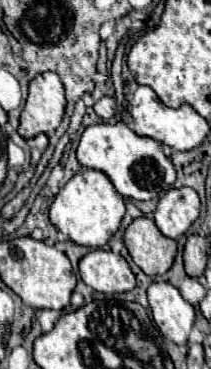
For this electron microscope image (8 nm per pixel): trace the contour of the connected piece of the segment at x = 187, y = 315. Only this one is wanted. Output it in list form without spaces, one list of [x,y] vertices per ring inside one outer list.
[[[155,281],[147,289],[147,299],[161,335],[177,345],[185,345],[195,321],[195,311],[179,295],[177,287]]]

